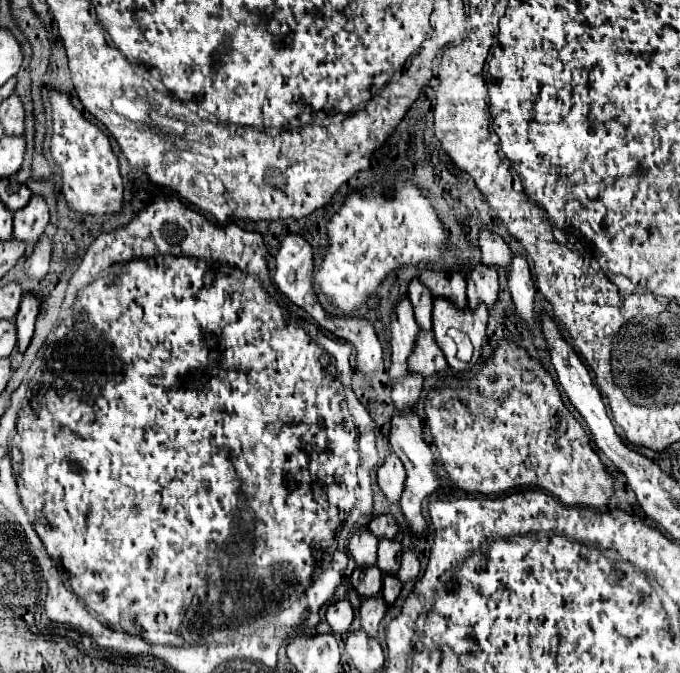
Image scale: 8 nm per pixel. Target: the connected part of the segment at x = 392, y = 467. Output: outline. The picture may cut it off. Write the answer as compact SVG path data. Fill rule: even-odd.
M389 453L385 463L377 471L379 487L389 503L399 503L405 489L405 469L395 453Z

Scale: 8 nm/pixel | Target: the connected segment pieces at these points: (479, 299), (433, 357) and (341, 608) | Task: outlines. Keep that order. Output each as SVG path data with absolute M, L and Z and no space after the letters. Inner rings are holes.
M477 265L469 277L467 277L467 301L469 307L475 311L481 303L487 305L489 309L495 305L499 293L499 283L497 283L497 271L489 269L485 265Z
M419 331L419 337L417 337L417 345L409 357L409 369L411 373L415 375L421 375L421 377L431 377L439 371L445 371L449 365L441 353L441 349L437 347L435 339L433 339L433 333L425 333L425 331Z
M339 601L339 603L329 605L325 617L327 617L327 623L329 623L329 627L333 629L335 635L345 635L351 627L351 621L353 621L351 603L349 601Z

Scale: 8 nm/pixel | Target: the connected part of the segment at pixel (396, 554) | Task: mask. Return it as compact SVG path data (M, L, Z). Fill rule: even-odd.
M379 541L379 557L377 557L377 567L383 575L397 575L401 567L401 543L397 541Z

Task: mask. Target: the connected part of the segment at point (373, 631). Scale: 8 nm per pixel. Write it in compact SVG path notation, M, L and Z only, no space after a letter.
M381 595L371 597L371 599L363 599L361 609L359 609L359 619L361 619L361 629L369 635L369 637L377 637L379 631L379 621L383 619L387 611L387 605L383 601Z

